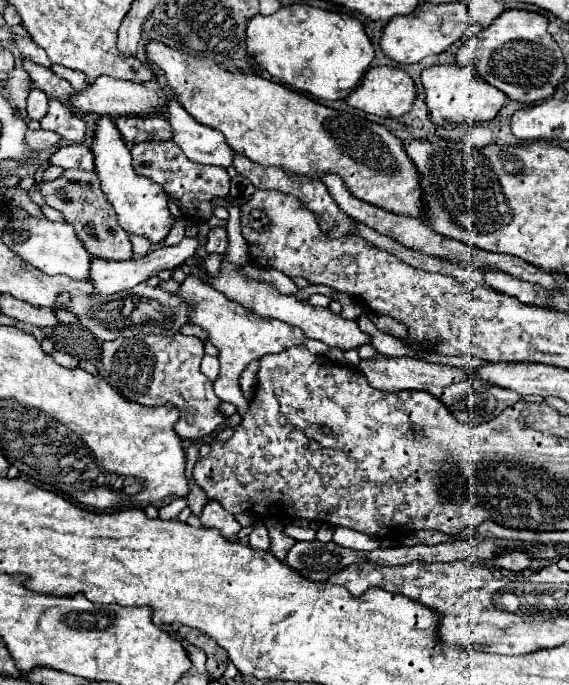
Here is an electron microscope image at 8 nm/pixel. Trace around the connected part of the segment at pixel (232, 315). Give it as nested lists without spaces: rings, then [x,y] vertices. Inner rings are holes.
[[[189,275],[185,279],[185,283],[181,285],[179,293],[177,293],[183,301],[187,301],[191,305],[191,323],[207,329],[207,333],[211,335],[211,343],[221,351],[219,353],[219,363],[221,363],[221,373],[219,379],[215,381],[215,395],[219,395],[221,401],[233,403],[239,411],[239,415],[245,415],[249,401],[243,397],[241,389],[239,389],[239,375],[245,369],[245,365],[249,365],[251,361],[263,357],[263,355],[271,355],[271,353],[281,353],[293,345],[305,343],[305,335],[301,329],[291,327],[283,321],[277,319],[265,319],[259,317],[251,311],[247,311],[245,307],[241,307],[235,301],[229,301],[227,297],[223,297],[223,293],[215,291],[211,285],[207,285],[203,279]]]

